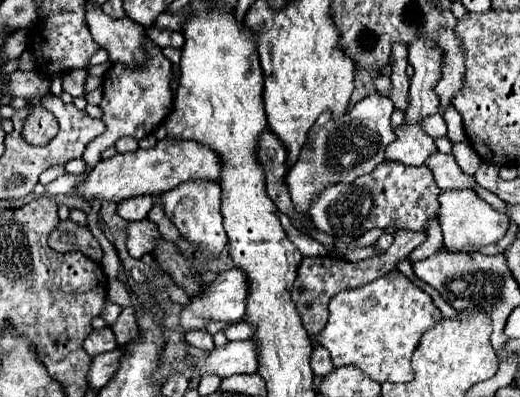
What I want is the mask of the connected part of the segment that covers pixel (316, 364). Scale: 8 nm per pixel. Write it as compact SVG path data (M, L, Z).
M321 345L314 346L310 366L315 375L328 375L334 368L329 351Z

